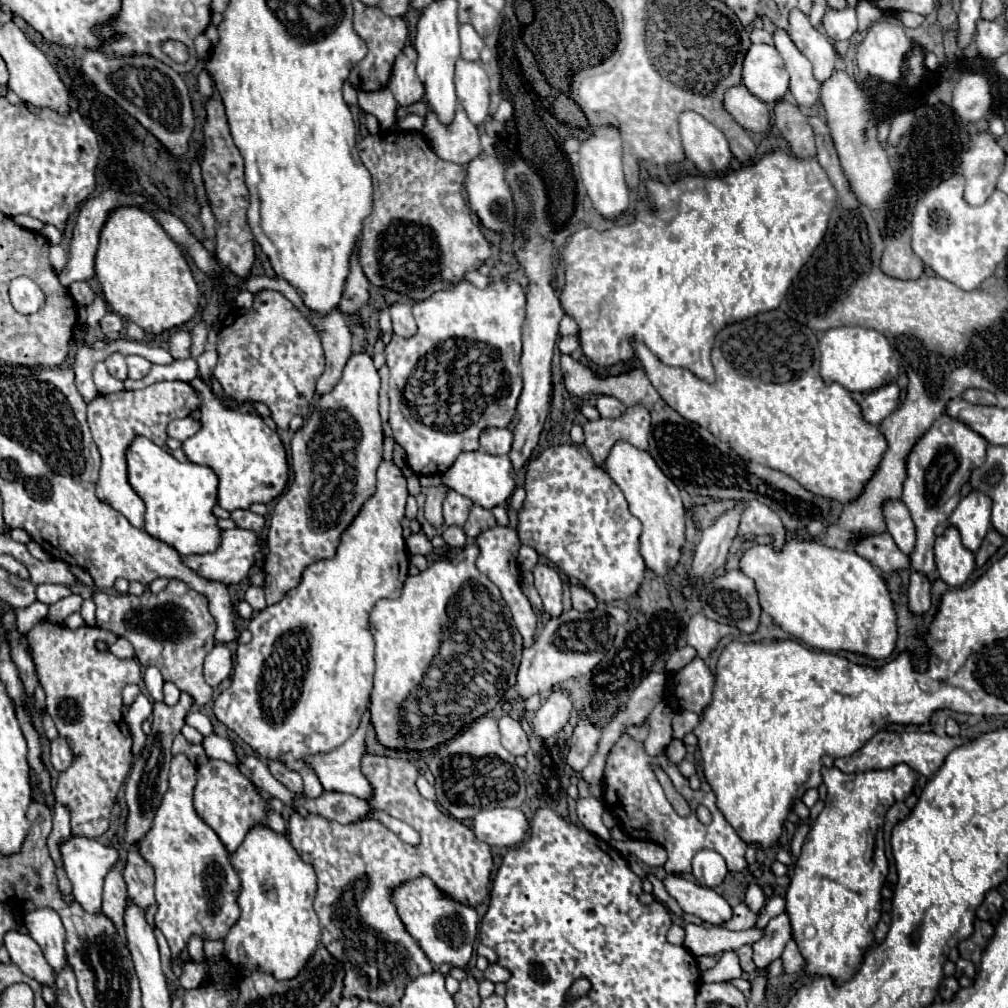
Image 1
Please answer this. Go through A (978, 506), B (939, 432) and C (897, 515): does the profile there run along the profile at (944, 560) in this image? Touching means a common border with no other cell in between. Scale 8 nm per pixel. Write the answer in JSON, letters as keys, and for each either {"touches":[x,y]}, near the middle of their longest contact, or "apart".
{"A":{"touches":[960,538]},"B":{"touches":[934,558]},"C":"apart"}

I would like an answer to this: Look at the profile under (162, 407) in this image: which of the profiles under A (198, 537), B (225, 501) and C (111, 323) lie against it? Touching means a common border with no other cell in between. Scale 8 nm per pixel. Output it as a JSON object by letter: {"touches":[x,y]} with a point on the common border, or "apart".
{"A":{"touches":[126,471]},"B":{"touches":[197,394]},"C":"apart"}

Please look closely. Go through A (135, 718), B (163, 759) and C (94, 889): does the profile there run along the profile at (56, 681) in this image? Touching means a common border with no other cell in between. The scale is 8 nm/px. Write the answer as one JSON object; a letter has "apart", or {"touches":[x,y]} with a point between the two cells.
{"A":{"touches":[130,735]},"B":{"touches":[128,774]},"C":{"touches":[85,837]}}

